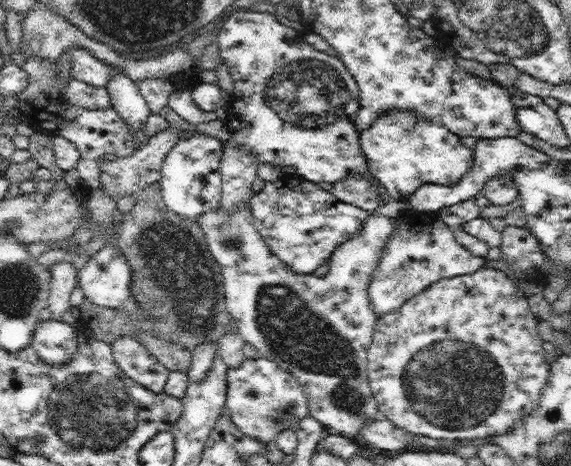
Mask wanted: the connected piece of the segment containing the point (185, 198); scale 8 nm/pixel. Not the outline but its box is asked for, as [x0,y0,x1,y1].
[159,133,223,223]

